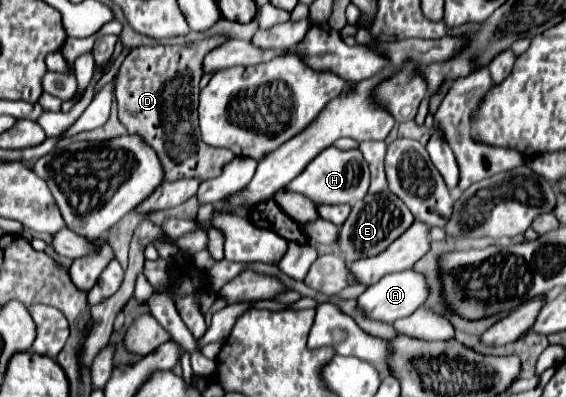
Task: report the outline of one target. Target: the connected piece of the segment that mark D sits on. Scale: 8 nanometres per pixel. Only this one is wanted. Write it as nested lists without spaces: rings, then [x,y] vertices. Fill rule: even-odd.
[[[212,35],[202,41],[182,43],[182,45],[136,47],[128,53],[128,57],[118,69],[118,75],[116,75],[118,119],[130,135],[140,135],[142,141],[148,143],[156,151],[156,155],[160,157],[160,163],[164,163],[166,181],[176,181],[182,177],[200,177],[200,179],[218,177],[220,169],[234,157],[234,153],[228,149],[216,149],[216,147],[206,145],[200,139],[200,129],[198,129],[198,93],[200,93],[198,85],[204,75],[202,61],[216,45],[222,45],[224,41],[226,41],[224,35]]]

